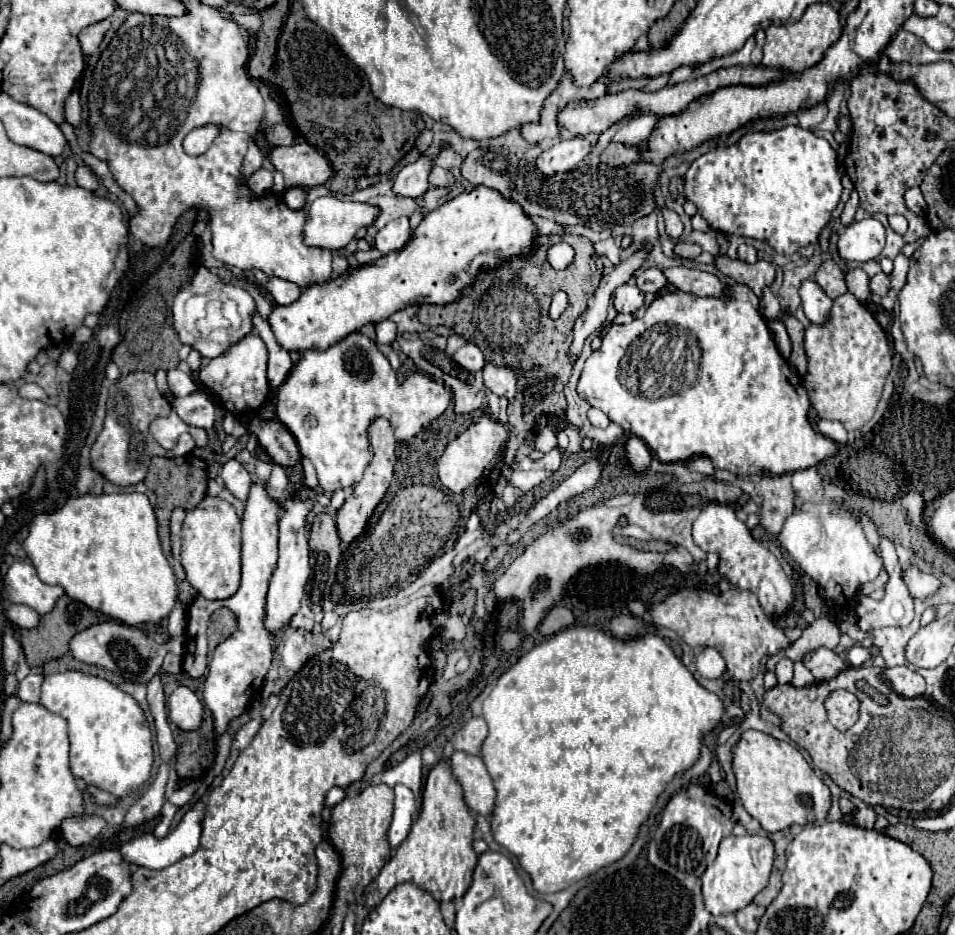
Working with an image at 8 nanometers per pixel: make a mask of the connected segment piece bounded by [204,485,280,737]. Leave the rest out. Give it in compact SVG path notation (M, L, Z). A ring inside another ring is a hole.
M252 485L242 515L242 581L232 597L220 601L220 605L226 605L236 615L238 631L216 647L204 687L204 703L214 713L218 737L228 731L232 719L248 709L250 699L260 691L262 679L272 663L272 641L270 631L264 627L264 607L268 583L278 561L278 515L280 507L270 499L266 487Z

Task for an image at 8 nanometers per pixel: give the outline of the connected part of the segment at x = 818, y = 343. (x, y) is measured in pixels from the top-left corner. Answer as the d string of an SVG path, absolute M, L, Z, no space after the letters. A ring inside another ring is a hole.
M852 295L838 297L826 325L810 325L804 333L808 373L804 387L822 419L840 421L848 431L860 429L876 411L884 381L892 369L892 349L884 329L870 311Z

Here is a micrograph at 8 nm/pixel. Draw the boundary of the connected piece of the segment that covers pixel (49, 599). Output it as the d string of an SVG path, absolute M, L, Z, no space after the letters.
M16 561L4 577L4 593L12 605L28 605L44 617L54 609L56 601L64 595L64 589L42 583L32 563Z

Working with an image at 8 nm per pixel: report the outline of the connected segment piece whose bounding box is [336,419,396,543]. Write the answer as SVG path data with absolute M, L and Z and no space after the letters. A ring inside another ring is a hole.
M376 419L370 427L368 427L368 441L370 447L374 451L374 457L370 461L370 465L364 469L364 477L362 481L354 487L354 493L344 501L344 505L340 507L338 515L336 515L336 527L338 527L338 535L342 539L342 543L352 543L366 527L368 519L372 517L374 509L378 507L378 503L382 501L392 477L394 477L394 465L396 465L396 439L394 439L394 431L390 427L390 423L386 419Z

